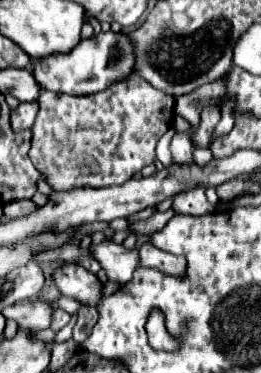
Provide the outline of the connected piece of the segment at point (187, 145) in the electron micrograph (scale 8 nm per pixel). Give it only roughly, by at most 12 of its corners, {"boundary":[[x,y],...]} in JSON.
{"boundary":[[174,134],[172,162],[192,166],[194,146],[190,136]]}

